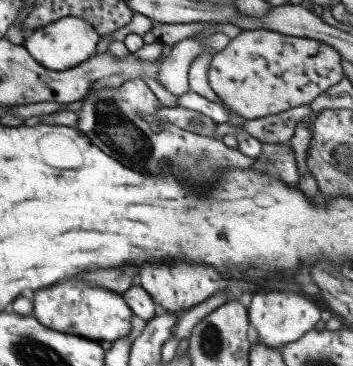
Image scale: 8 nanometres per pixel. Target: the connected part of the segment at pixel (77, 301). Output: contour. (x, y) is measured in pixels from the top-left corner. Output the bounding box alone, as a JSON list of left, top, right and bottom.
[33,280,131,343]

